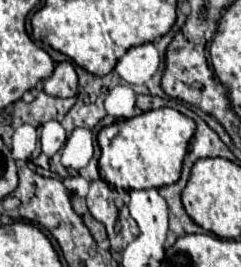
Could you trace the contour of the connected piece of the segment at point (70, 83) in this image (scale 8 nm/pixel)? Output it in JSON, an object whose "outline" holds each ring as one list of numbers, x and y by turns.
{"outline":[[60,62,50,78,44,80,44,92,56,98,70,98,78,92,78,76,70,62]]}

